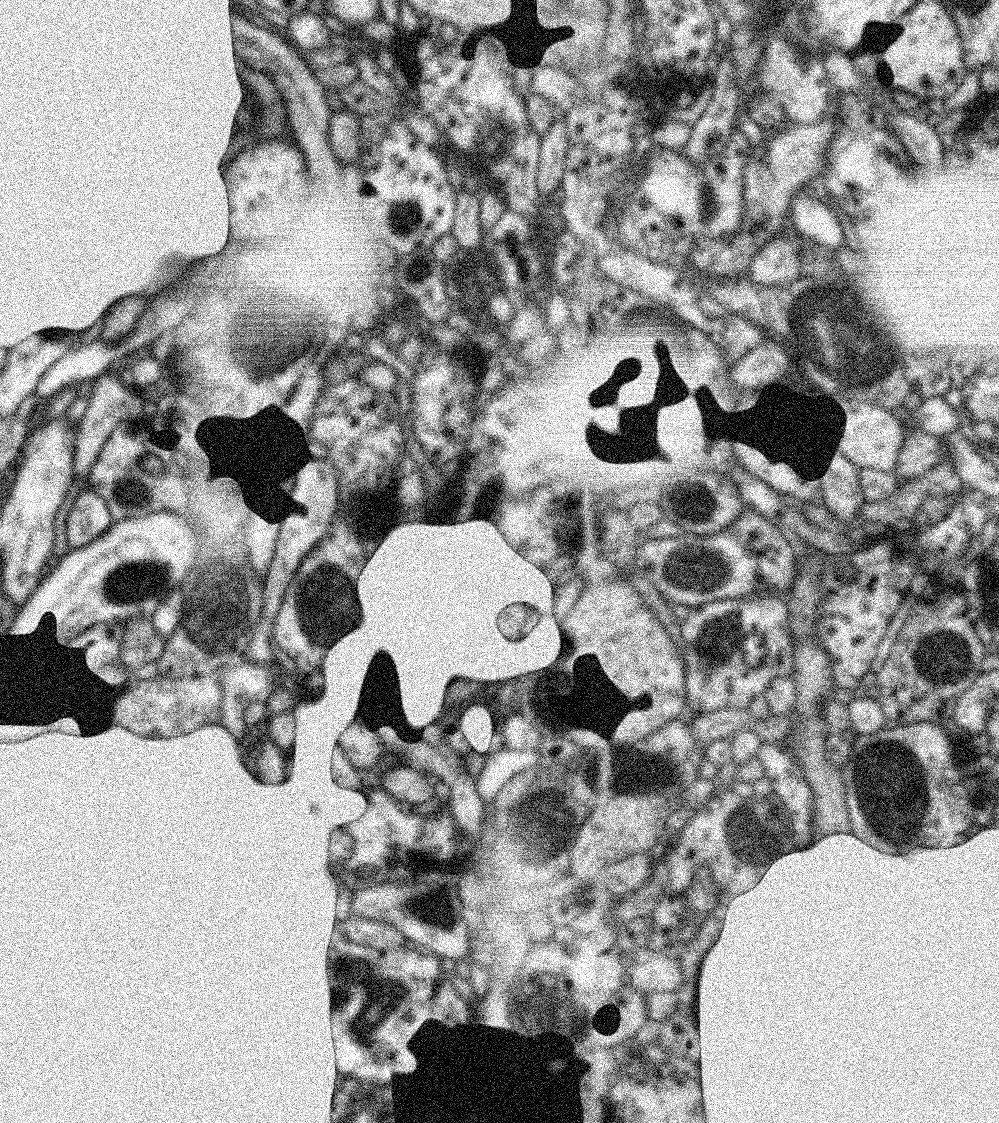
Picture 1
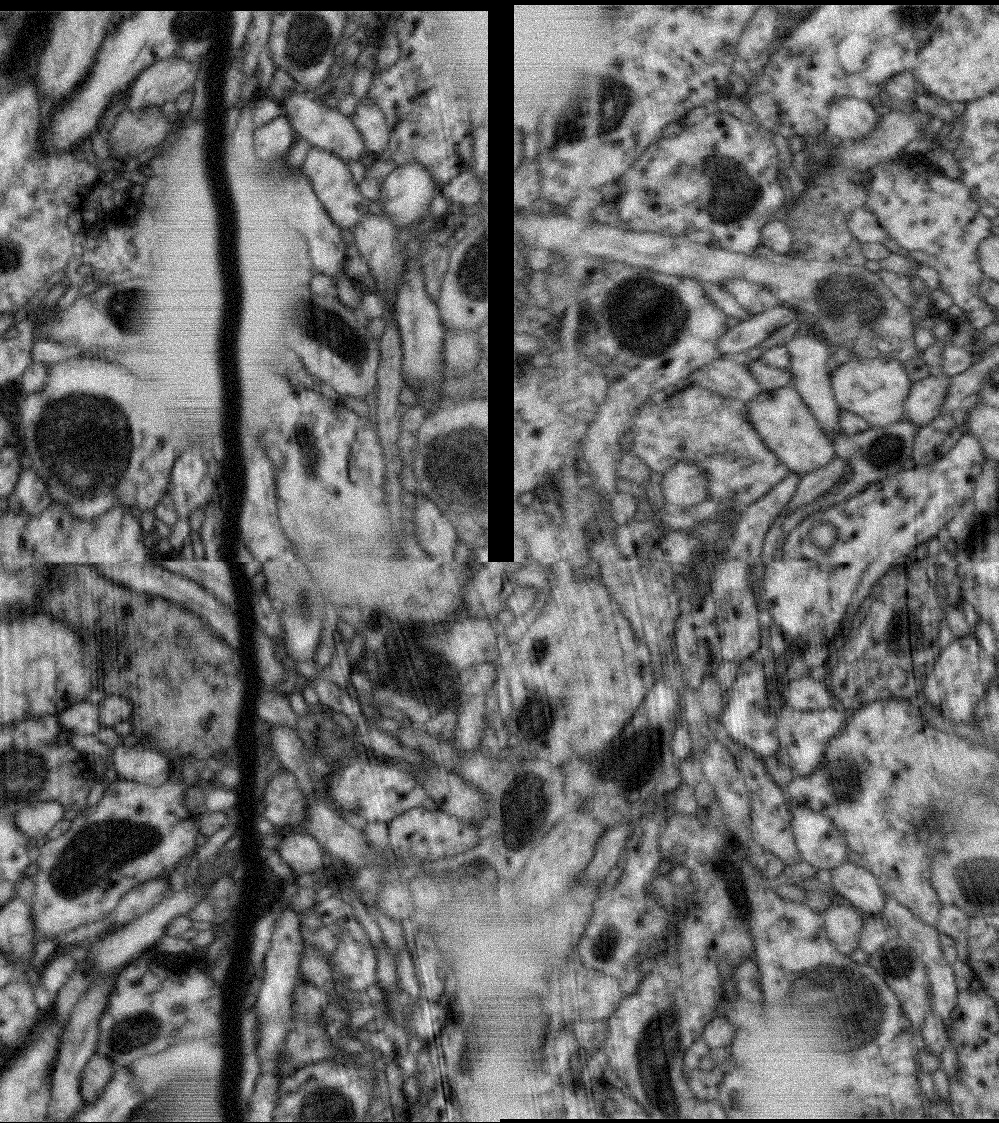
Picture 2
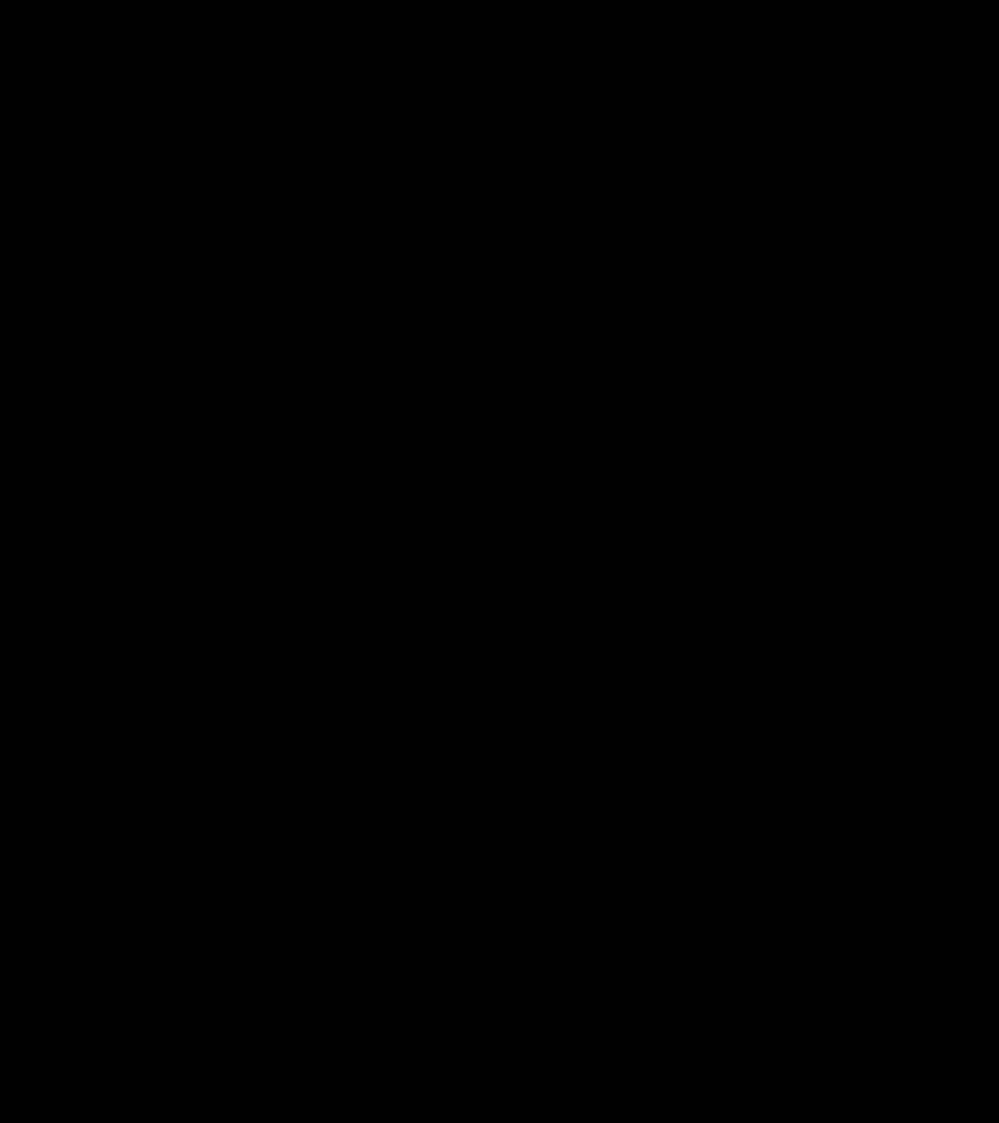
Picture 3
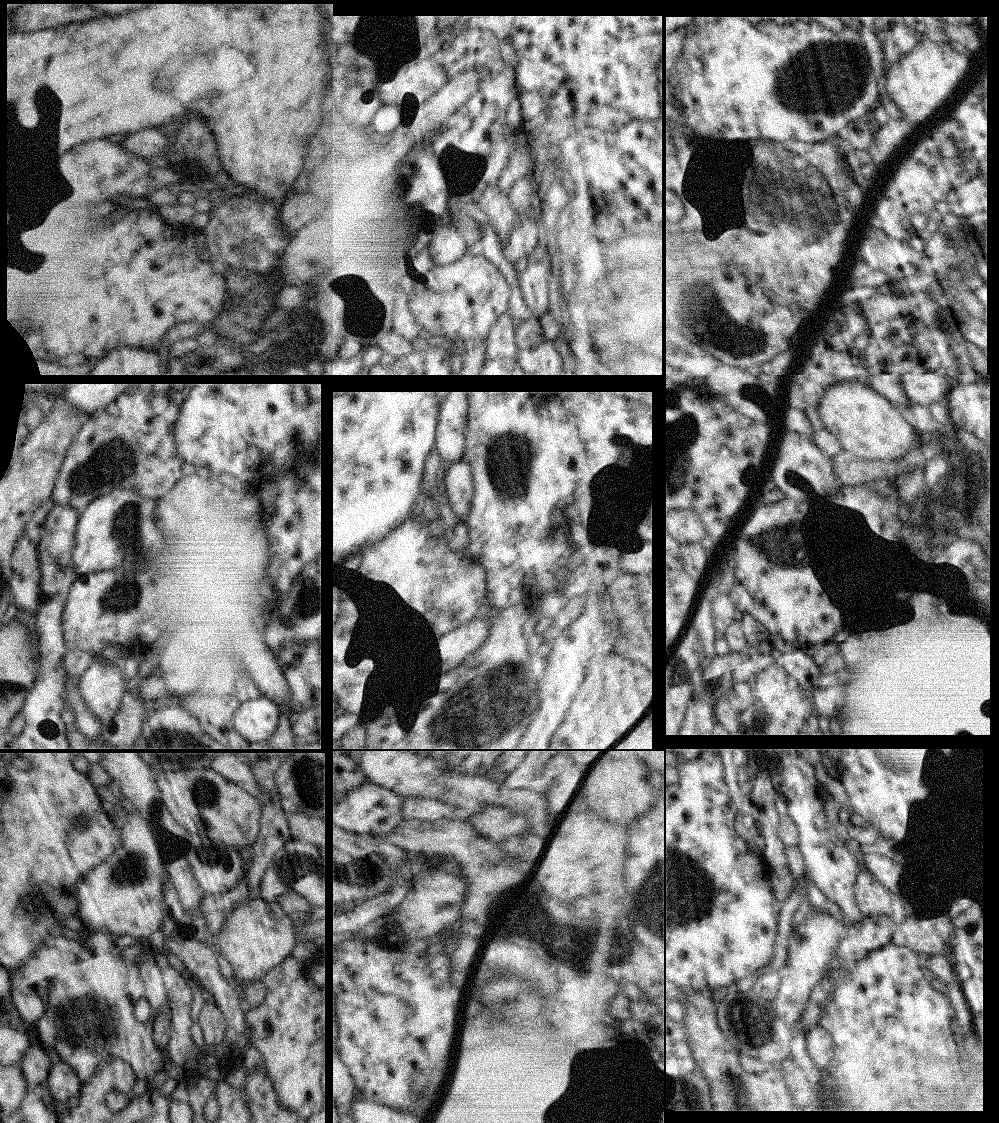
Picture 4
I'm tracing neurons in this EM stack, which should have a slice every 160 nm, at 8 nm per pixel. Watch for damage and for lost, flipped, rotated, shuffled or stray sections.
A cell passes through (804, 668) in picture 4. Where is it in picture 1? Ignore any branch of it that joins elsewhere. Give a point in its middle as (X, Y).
(867, 717)

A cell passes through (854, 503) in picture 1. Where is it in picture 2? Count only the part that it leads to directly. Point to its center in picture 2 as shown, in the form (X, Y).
(811, 356)

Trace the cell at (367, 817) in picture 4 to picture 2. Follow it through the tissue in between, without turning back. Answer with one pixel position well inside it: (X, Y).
(330, 176)

